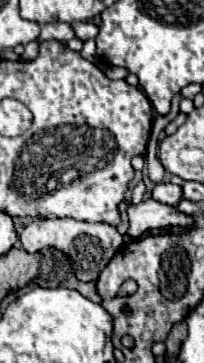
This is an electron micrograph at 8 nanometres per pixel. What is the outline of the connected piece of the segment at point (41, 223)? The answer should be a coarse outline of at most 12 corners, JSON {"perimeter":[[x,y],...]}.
{"perimeter":[[32,220],[26,252],[66,252],[78,280],[96,280],[124,238],[106,222]]}

